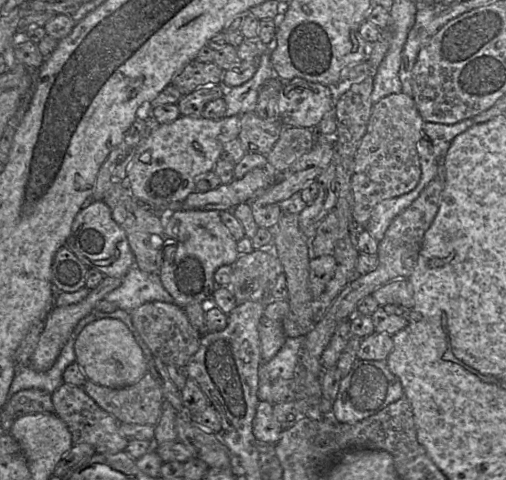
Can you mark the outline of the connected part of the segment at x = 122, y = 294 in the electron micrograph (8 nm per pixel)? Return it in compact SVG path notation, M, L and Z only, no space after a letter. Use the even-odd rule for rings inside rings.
M137 266L128 271L121 285L108 293L104 300L116 304L119 309L127 312L132 312L147 302L174 303L158 273L143 272Z

